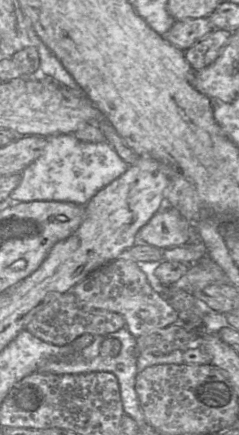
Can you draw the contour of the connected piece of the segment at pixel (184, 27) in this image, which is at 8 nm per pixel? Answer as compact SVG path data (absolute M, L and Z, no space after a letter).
M205 17L175 21L163 36L173 46L186 51L211 31L213 31L213 27L209 19Z

